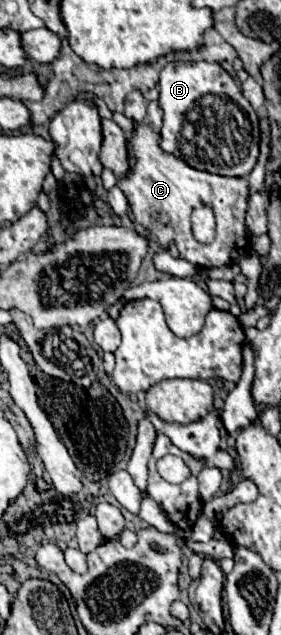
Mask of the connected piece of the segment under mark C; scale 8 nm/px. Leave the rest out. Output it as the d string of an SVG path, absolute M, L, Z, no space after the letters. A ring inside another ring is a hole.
M135 124L133 132L127 138L127 152L129 158L135 160L135 164L129 168L127 176L117 180L117 186L129 200L133 220L155 236L159 248L169 250L169 244L175 244L181 256L199 268L233 264L249 250L245 232L249 188L245 178L219 176L183 164L179 156L163 152L163 148L159 146L159 134L149 124ZM199 204L211 204L215 208L217 234L211 244L197 242L191 232L191 212Z

